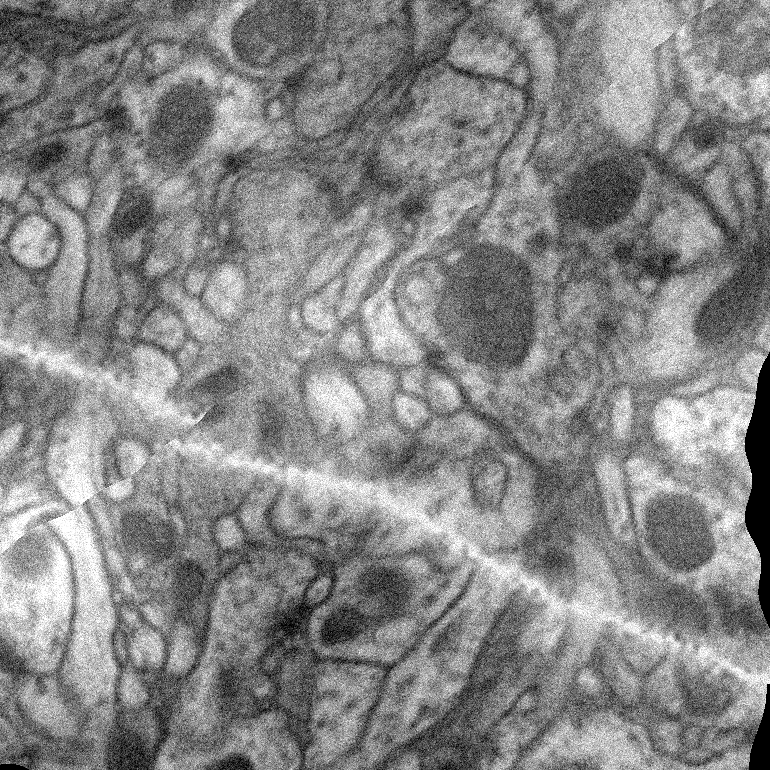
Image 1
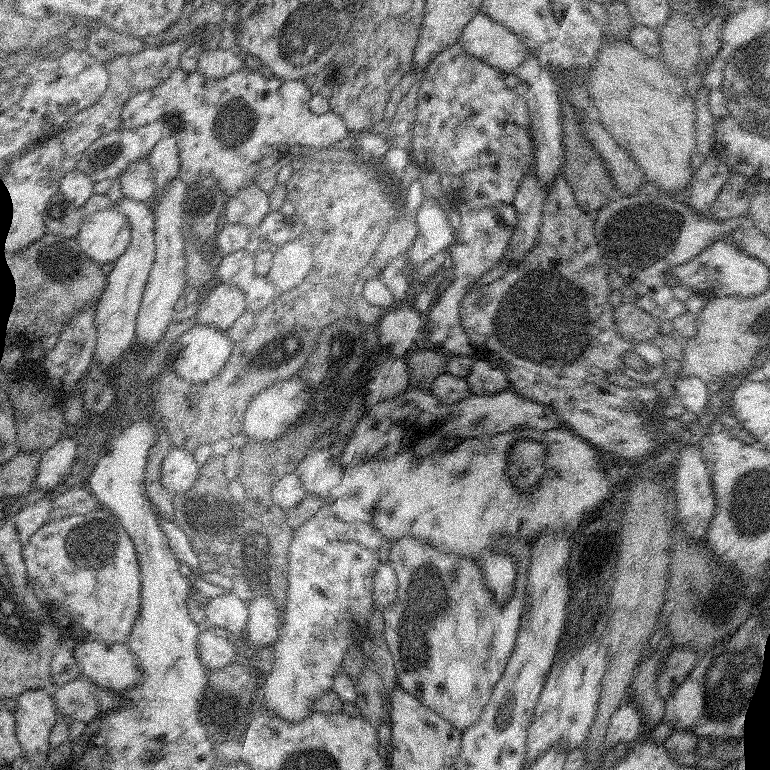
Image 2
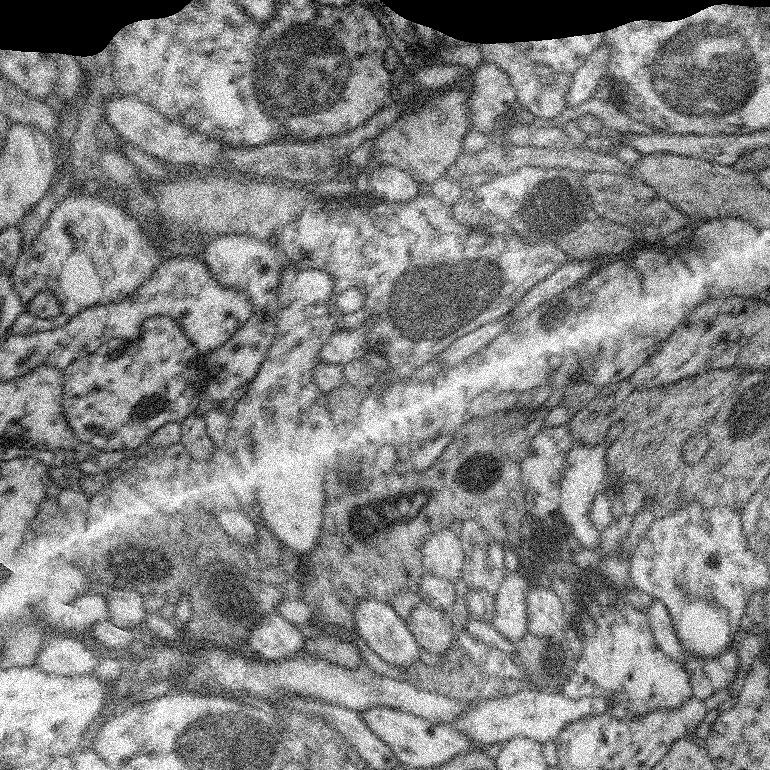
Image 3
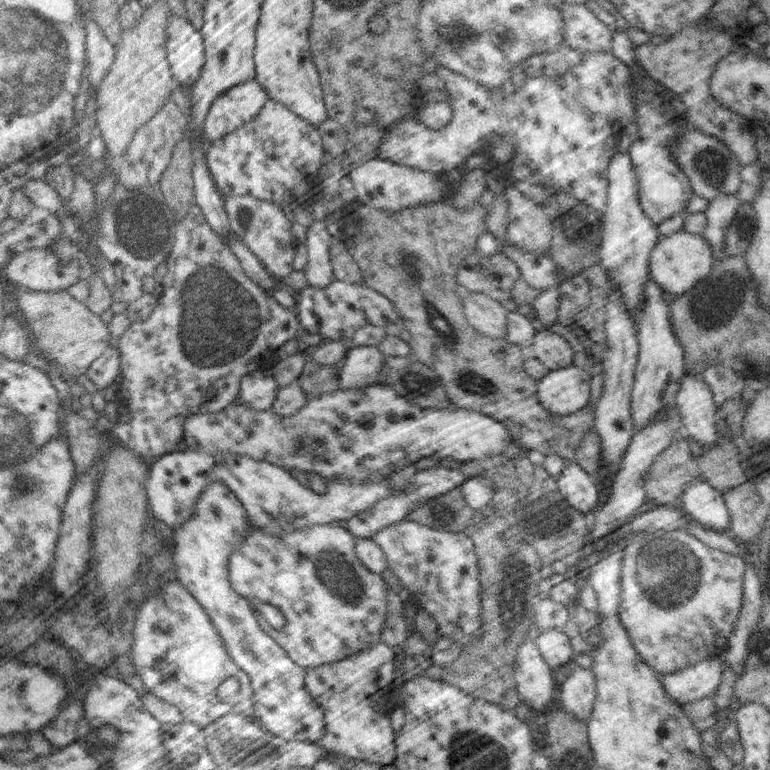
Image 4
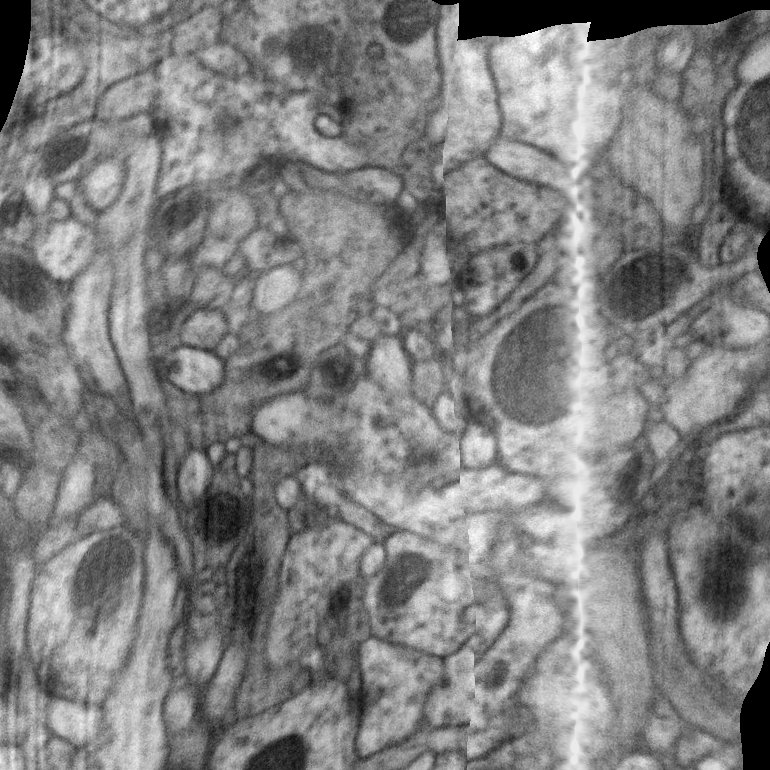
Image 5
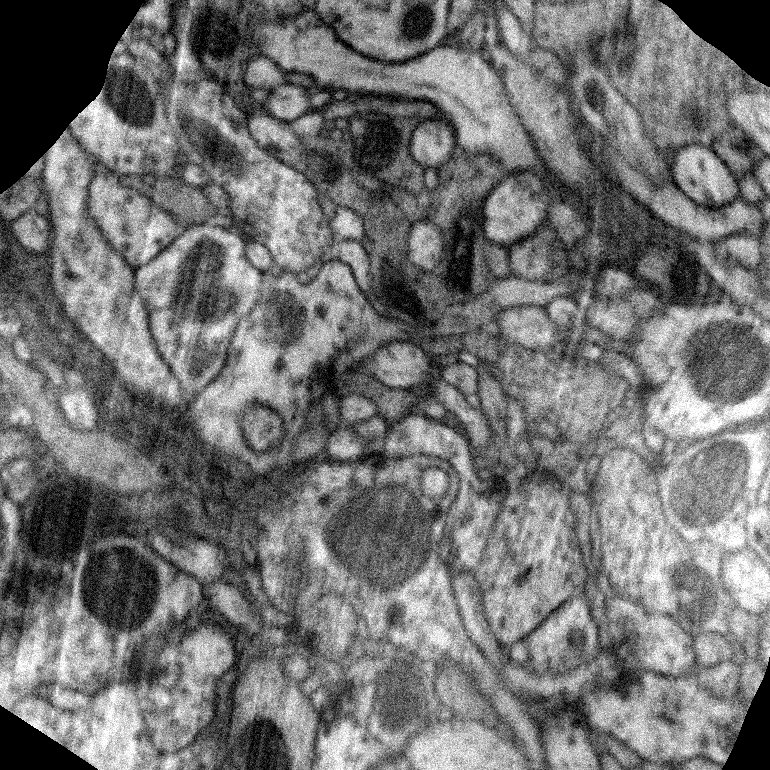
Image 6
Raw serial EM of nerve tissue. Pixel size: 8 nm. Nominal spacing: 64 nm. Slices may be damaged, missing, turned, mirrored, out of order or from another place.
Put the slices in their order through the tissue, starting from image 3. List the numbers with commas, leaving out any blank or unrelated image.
3, 4, 5, 2, 1, 6

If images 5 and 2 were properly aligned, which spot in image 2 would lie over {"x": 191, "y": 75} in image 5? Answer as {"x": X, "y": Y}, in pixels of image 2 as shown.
{"x": 198, "y": 84}

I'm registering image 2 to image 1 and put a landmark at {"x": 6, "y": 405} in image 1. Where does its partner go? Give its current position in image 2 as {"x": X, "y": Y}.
{"x": 66, "y": 417}

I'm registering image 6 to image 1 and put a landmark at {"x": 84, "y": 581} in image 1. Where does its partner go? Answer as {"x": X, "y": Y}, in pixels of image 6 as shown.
{"x": 367, "y": 68}

